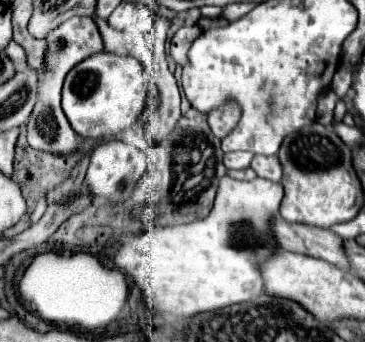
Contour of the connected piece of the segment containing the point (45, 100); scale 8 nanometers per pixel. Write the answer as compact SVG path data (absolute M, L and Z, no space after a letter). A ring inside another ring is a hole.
M74 16L66 22L62 22L58 28L46 34L46 54L44 54L44 68L38 84L38 102L34 104L34 110L28 118L28 144L34 150L50 152L56 156L66 156L78 150L80 140L76 132L72 130L70 122L66 120L66 114L62 112L60 106L60 94L62 94L62 84L66 74L84 58L102 52L102 36L94 24L92 18L84 16Z

